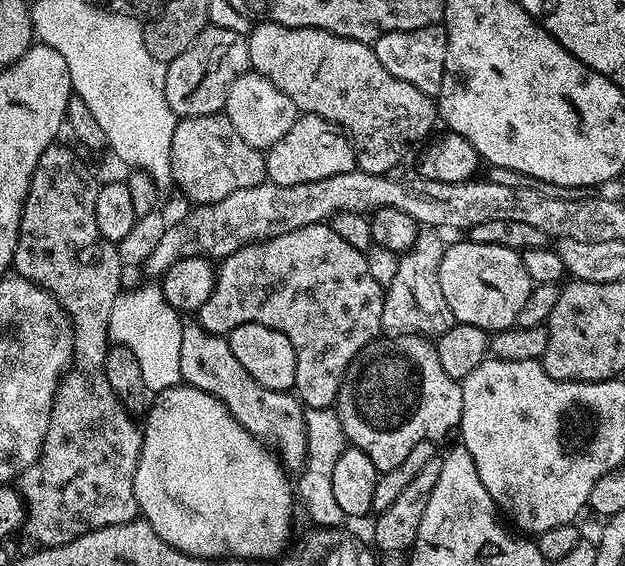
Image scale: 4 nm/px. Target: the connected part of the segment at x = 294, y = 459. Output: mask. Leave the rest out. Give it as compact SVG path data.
M188 321L181 332L181 376L186 385L217 396L217 400L229 408L241 428L245 428L260 442L270 444L284 470L299 472L304 469L307 448L303 403L294 393L270 390L257 384L257 380L253 380L253 376L241 368L241 363L237 356L233 356L233 348L229 348L224 335L211 334L201 328L198 321Z

